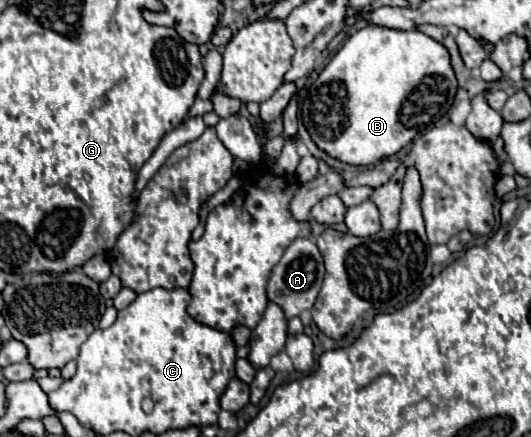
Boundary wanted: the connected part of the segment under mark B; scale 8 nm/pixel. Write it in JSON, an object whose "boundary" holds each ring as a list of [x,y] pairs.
{"boundary":[[[367,25],[355,31],[319,73],[301,105],[311,139],[331,157],[351,165],[373,165],[433,127],[457,93],[447,49],[421,31]]]}

